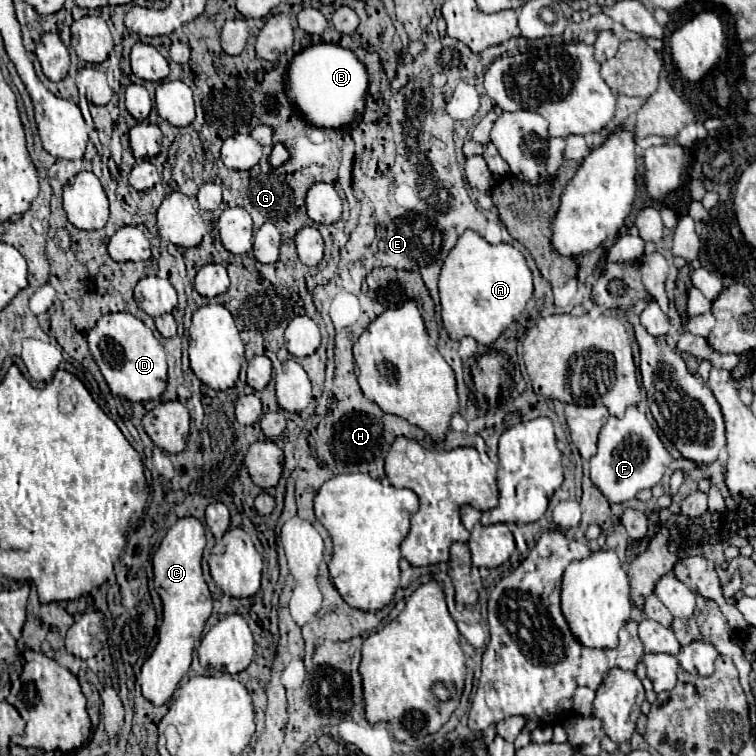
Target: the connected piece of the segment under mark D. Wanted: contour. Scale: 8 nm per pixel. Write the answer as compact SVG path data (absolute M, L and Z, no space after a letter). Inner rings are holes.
M129 312L103 314L87 336L93 360L99 366L111 392L131 402L157 400L167 382L167 354L153 332Z

